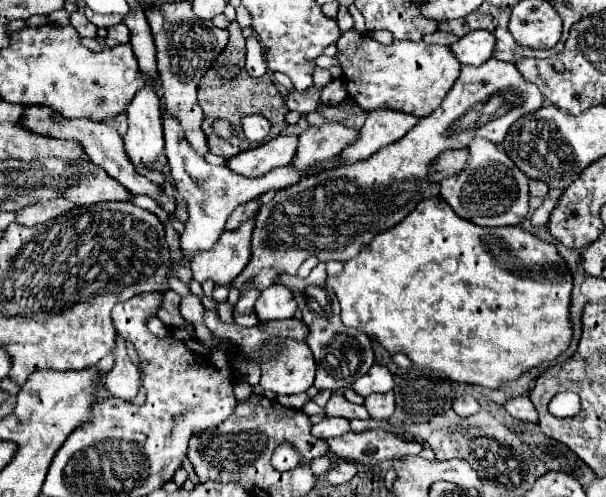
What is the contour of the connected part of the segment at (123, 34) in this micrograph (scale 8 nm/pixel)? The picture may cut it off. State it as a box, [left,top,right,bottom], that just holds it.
[106,22,130,46]

